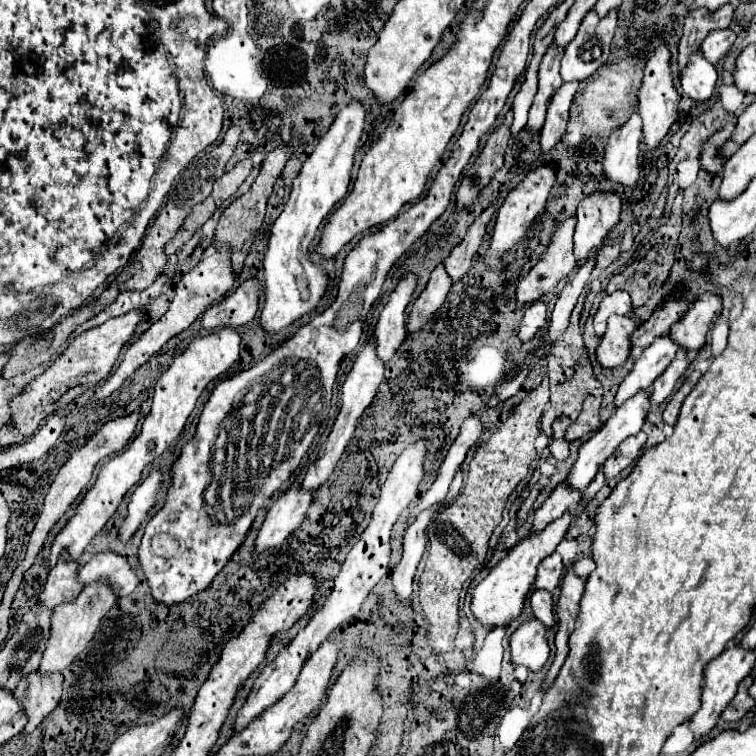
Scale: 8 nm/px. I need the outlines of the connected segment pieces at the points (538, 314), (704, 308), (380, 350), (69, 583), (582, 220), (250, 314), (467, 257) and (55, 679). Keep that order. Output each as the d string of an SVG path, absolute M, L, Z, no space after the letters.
M535 302L523 312L523 322L519 330L521 342L529 344L539 338L539 332L547 326L547 306L543 302Z
M705 292L693 300L683 318L673 326L671 338L687 350L699 350L711 330L715 318L721 314L721 296Z
M405 274L401 282L397 284L395 292L389 296L389 302L385 304L381 318L377 322L377 328L373 332L373 344L377 356L387 364L397 354L401 342L405 340L405 308L411 302L411 294L415 290L415 276Z
M59 558L55 568L49 572L43 592L39 594L39 604L55 608L61 602L73 602L83 586L77 582L79 564L71 558Z
M591 194L577 208L577 226L575 226L575 258L585 262L591 252L599 250L609 236L609 232L621 222L621 200L617 194Z
M251 278L245 280L235 292L231 292L225 300L211 306L203 318L203 330L215 330L223 326L243 326L251 322L257 314L259 302L259 280Z
M489 206L487 210L483 210L481 216L469 226L463 242L459 246L455 246L453 252L451 252L451 256L443 262L447 274L451 276L453 282L459 282L469 272L469 268L473 266L473 258L477 254L477 248L481 246L481 240L485 236L485 226L491 220L493 212L495 212L493 206Z
M33 672L29 674L29 678L21 678L13 694L27 714L27 726L21 734L31 734L57 708L61 698L61 684L63 684L61 674L41 678L39 672Z

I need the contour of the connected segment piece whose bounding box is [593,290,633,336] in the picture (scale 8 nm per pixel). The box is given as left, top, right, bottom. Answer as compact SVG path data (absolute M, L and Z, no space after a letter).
M617 290L617 292L605 296L605 298L601 300L601 304L599 304L599 310L597 310L595 318L593 318L593 322L595 322L595 332L597 332L599 336L603 336L605 330L607 330L607 318L609 318L611 314L629 314L631 308L633 308L633 306L631 306L631 298L629 298L629 294L627 294L625 290Z

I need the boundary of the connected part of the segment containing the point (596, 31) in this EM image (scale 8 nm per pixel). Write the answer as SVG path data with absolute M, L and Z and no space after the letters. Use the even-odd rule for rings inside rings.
M593 10L585 16L585 20L579 26L577 36L569 42L569 46L565 48L563 60L561 60L563 82L587 82L607 62L609 44L613 40L615 26L617 26L617 10L613 10L613 14L607 14L605 18L597 18L597 14L593 14Z

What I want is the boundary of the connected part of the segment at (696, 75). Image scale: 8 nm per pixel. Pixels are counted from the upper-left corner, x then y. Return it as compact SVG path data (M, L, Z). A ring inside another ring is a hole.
M697 52L689 60L685 74L681 74L681 88L693 102L707 102L715 92L717 78L715 66L709 64L701 52Z

